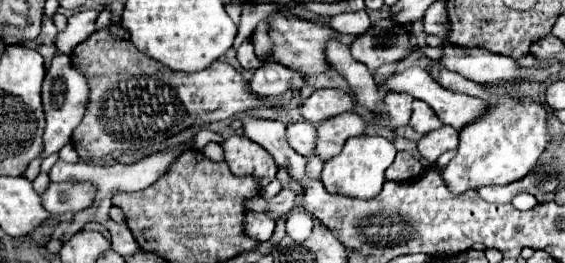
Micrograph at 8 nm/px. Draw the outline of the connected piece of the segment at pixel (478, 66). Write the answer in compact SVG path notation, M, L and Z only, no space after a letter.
M445 46L439 64L479 84L515 82L521 74L521 68L513 58L493 54L485 48Z

